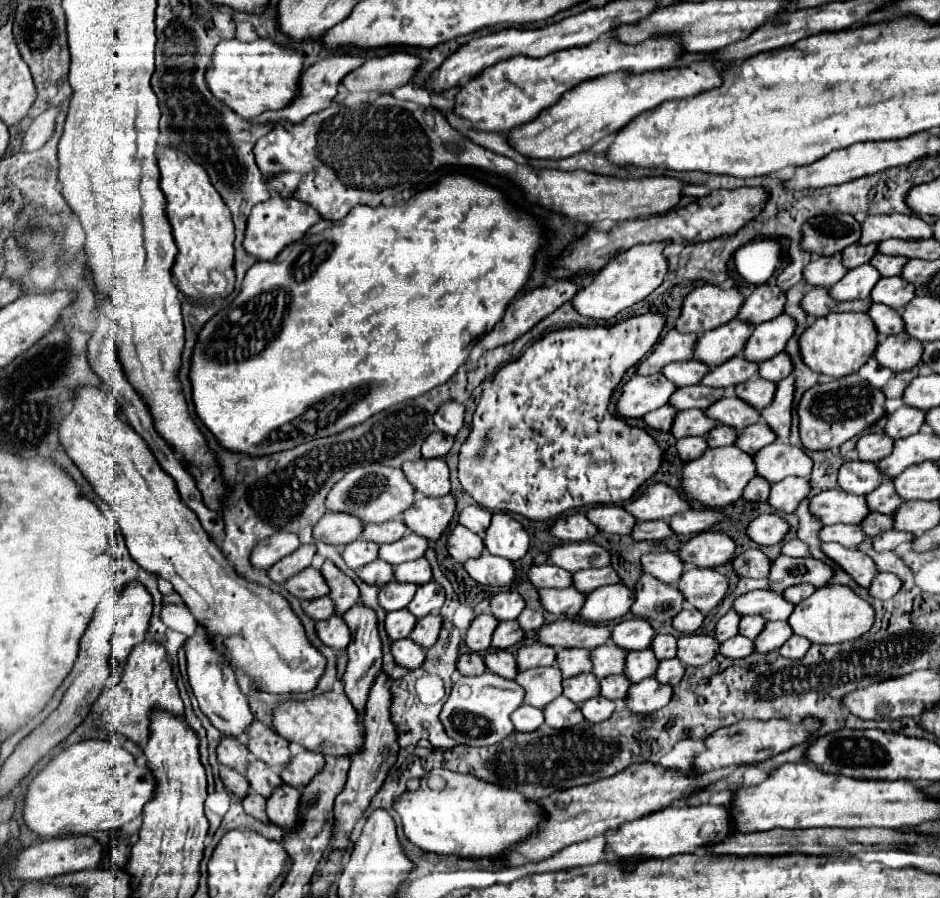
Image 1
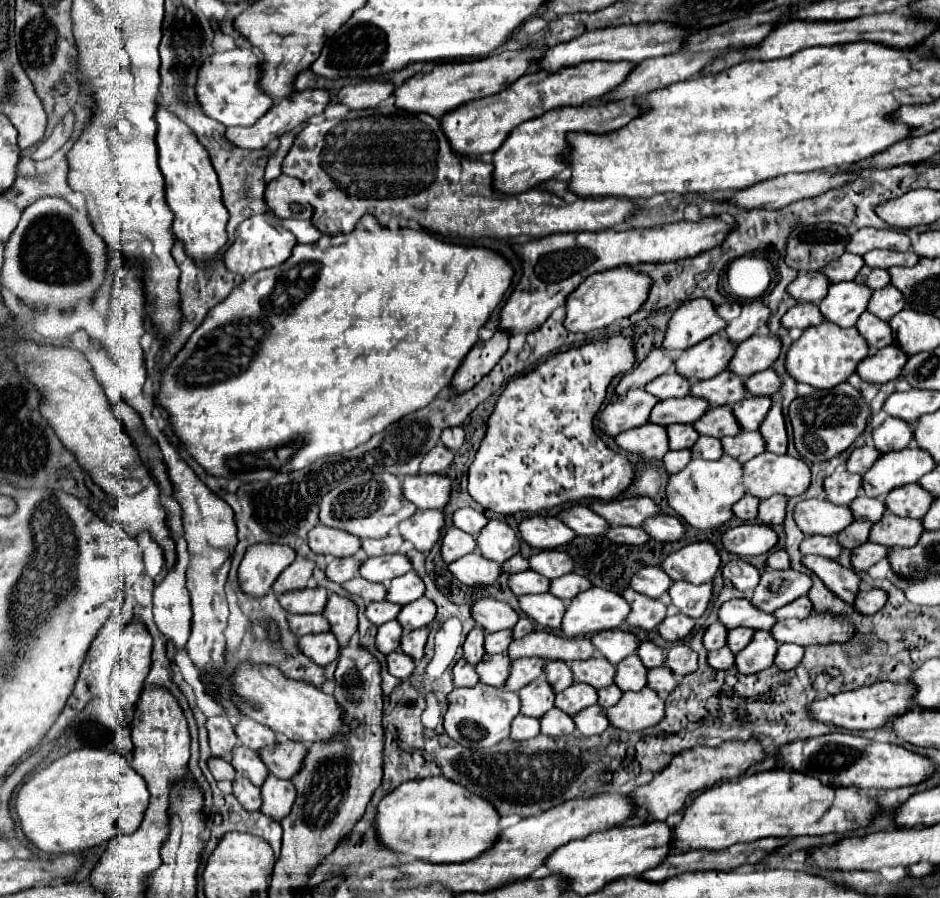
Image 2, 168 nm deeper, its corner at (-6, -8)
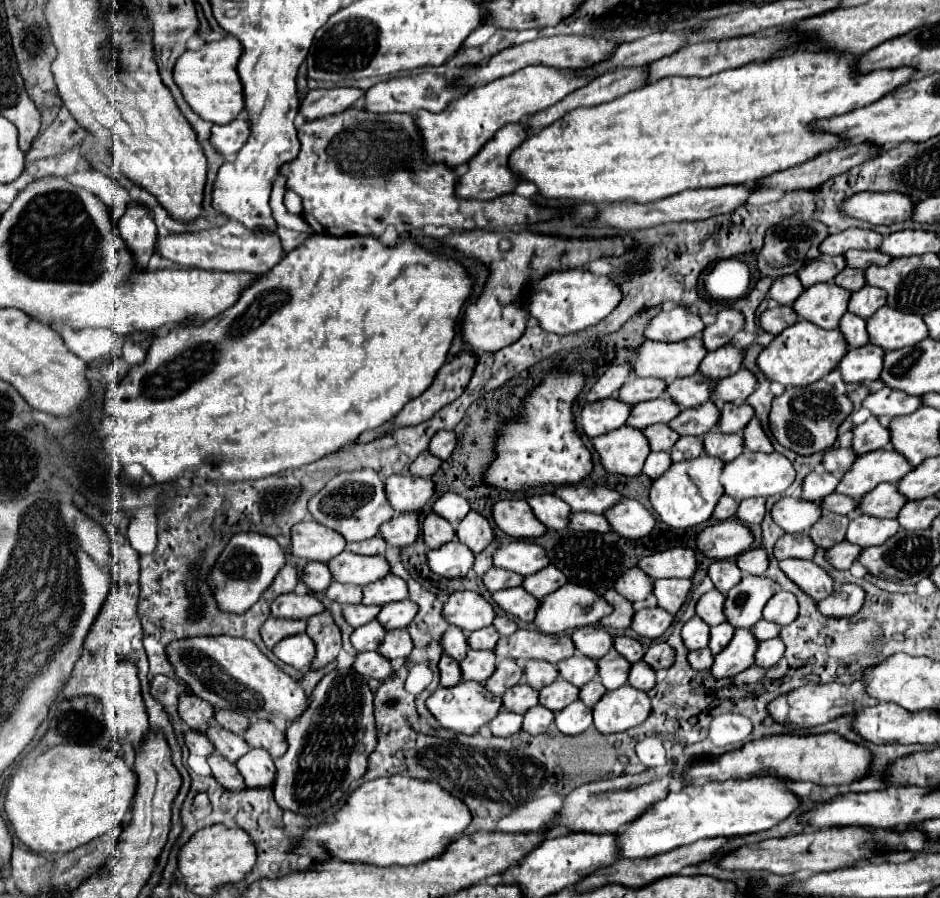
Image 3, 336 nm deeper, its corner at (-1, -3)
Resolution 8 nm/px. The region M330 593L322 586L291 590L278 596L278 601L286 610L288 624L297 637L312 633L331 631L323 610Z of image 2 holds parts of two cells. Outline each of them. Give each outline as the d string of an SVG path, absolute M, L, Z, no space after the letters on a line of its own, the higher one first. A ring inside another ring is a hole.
M322 586L291 590L278 596L278 601L290 615L323 613L330 593Z
M323 613L288 615L288 624L297 637L312 633L321 633L331 631L331 627Z

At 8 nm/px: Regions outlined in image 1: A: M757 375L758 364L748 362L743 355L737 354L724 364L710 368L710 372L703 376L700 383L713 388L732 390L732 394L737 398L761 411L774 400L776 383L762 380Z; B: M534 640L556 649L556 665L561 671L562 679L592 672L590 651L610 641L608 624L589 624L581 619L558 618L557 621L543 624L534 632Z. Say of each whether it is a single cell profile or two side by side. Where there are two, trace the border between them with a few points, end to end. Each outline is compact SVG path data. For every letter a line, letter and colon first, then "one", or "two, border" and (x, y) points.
A: two, border (757, 376), (751, 376), (736, 385), (732, 390)
B: two, border (556, 649), (585, 647), (590, 650)

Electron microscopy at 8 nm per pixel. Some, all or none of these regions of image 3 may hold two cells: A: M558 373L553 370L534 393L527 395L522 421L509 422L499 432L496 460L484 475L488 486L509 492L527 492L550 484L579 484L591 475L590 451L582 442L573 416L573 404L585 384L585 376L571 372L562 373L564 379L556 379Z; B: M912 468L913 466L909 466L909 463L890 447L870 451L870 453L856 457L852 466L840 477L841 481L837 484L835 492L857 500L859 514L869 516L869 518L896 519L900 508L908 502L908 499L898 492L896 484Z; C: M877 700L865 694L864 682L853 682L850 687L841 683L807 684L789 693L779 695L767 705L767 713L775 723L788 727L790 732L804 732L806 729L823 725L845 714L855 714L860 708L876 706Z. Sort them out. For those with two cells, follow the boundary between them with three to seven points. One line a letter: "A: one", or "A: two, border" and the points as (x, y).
A: one
B: two, border (895, 484), (893, 482), (880, 482), (857, 500)
C: one

